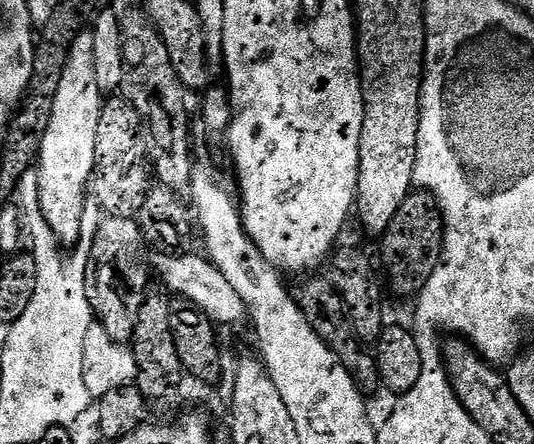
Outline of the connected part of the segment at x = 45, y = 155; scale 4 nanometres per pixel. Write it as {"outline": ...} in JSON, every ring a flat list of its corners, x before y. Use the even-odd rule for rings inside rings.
{"outline":[[84,30,73,42,53,100,51,122,43,136,35,168,40,208,62,245,80,241,82,216,95,164,99,118,104,97,96,81,95,44,92,31]]}

